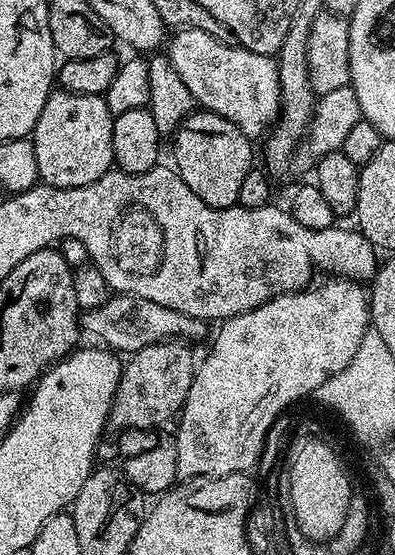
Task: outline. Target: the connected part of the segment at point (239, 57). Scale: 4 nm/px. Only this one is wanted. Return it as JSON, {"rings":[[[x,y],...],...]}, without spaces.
{"rings":[[[195,29],[177,30],[169,38],[168,49],[169,45],[170,62],[205,112],[228,119],[228,123],[251,139],[265,138],[273,129],[282,109],[280,71],[273,56],[253,53],[239,44],[225,45],[220,39],[212,39],[212,35]]]}

